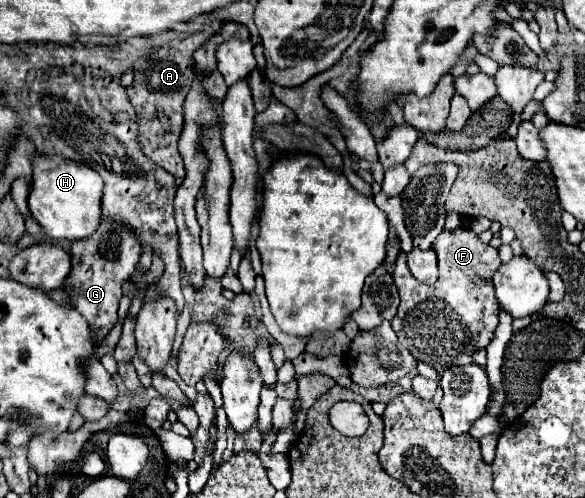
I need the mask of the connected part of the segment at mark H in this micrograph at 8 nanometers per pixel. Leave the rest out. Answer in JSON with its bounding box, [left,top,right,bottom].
[28,156,104,240]

